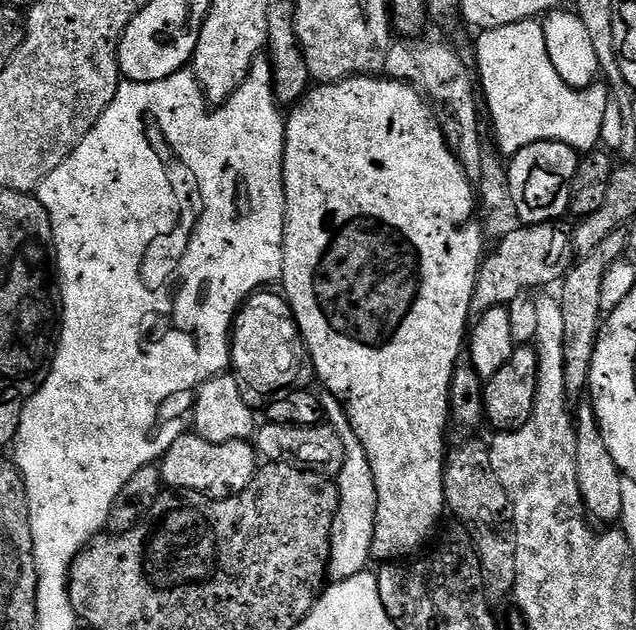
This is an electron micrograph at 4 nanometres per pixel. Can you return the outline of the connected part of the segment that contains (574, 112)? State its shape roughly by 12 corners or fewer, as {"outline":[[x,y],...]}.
{"outline":[[536,19],[475,40],[479,88],[505,158],[544,140],[579,154],[609,110],[573,88]]}

